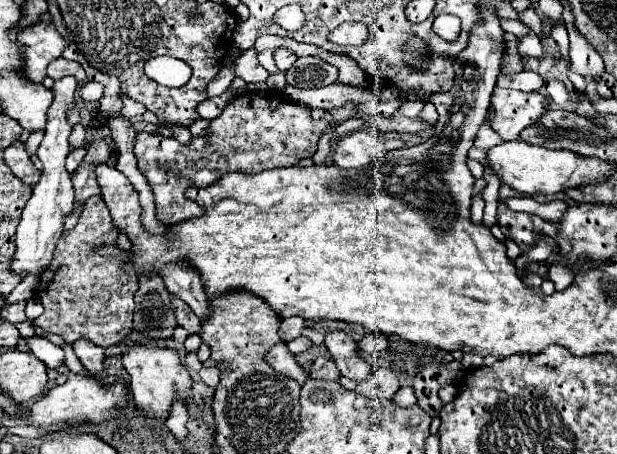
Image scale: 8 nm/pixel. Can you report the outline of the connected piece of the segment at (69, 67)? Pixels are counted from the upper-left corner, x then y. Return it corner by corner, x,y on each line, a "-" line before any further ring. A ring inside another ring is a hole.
59,58
57,62
51,62
49,68
47,68
47,74
49,78
53,80
59,80
63,76
75,76
77,82
83,82
85,80
85,70
79,62
69,62
65,58

